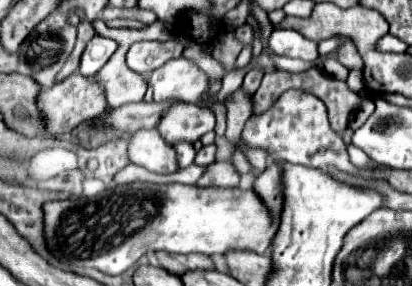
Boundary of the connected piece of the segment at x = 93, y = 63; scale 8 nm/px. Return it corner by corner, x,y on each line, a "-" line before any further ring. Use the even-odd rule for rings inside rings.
95,34
95,36
89,40
89,44
87,44
87,48
85,48
83,56
81,56
79,74
85,76
85,78
95,76
95,74
101,70
101,66
105,66
105,62
111,58
111,54
113,54
115,50
117,50
117,44
115,44
113,40

